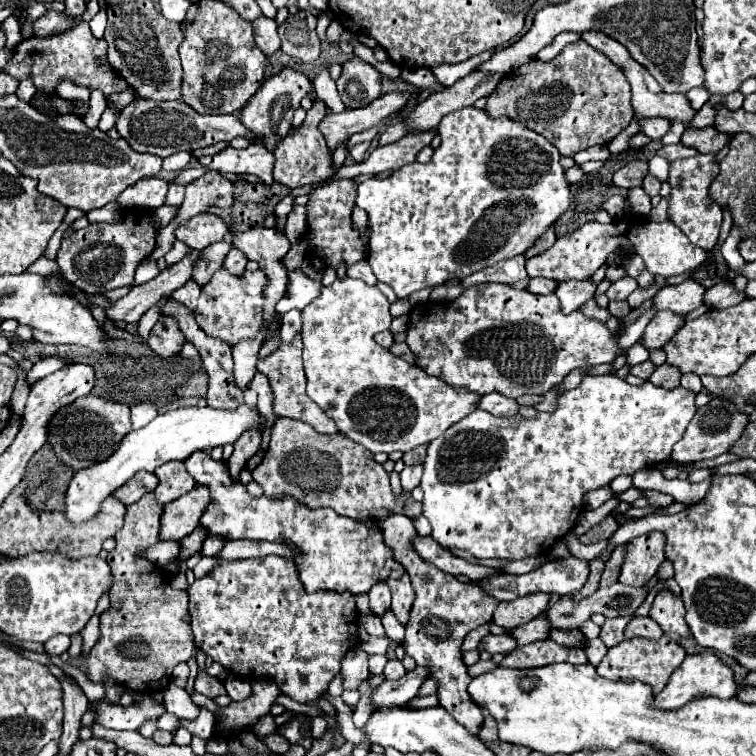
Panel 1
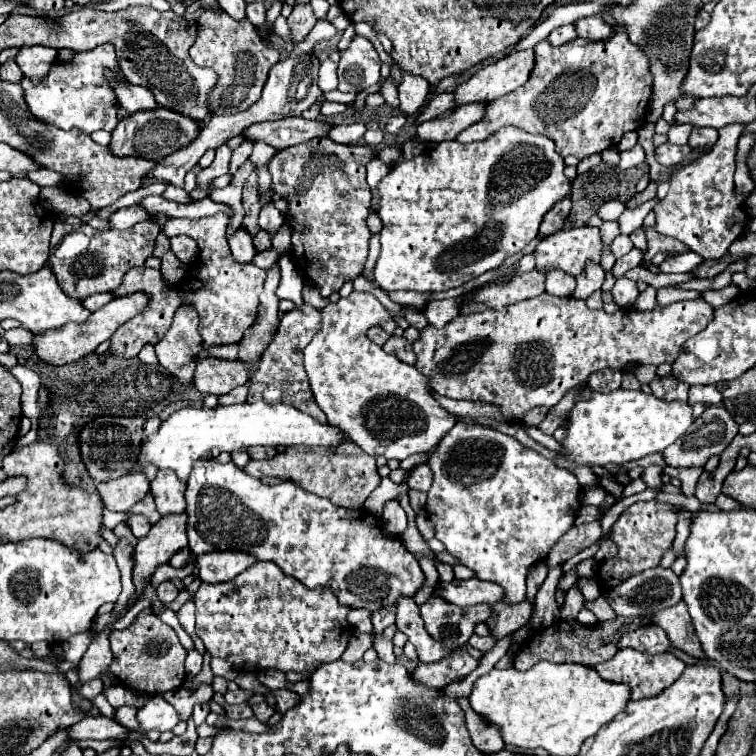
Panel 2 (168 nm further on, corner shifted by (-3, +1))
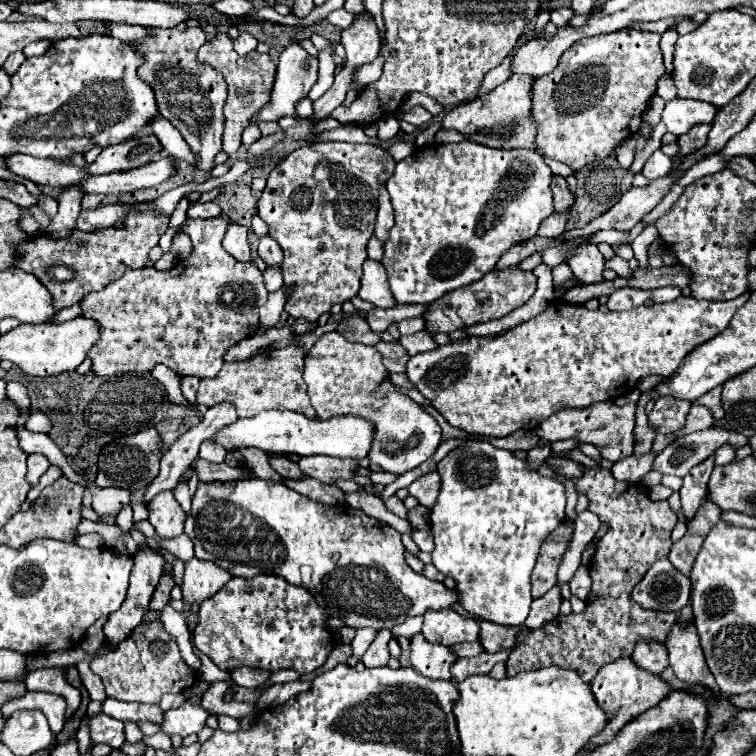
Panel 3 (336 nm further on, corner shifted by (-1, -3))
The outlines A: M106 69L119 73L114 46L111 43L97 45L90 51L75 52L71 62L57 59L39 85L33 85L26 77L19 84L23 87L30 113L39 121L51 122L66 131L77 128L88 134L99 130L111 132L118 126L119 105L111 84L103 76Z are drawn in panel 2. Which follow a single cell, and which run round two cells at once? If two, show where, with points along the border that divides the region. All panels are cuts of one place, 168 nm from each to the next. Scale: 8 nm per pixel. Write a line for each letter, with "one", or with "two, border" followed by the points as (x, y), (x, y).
A: one

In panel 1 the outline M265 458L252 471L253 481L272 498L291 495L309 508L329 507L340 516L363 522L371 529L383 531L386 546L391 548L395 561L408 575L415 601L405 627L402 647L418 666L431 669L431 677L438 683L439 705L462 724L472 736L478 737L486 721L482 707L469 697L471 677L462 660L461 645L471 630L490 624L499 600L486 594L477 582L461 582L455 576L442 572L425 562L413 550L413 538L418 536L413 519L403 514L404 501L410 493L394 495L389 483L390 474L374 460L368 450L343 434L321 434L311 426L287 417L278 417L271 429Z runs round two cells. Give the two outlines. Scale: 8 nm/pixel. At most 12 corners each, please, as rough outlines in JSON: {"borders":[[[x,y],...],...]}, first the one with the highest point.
{"borders":[[[278,417],[253,481],[380,529],[410,495],[365,447]],[[403,513],[380,530],[416,595],[402,647],[431,669],[439,705],[472,736],[460,648],[499,600],[425,562]]]}

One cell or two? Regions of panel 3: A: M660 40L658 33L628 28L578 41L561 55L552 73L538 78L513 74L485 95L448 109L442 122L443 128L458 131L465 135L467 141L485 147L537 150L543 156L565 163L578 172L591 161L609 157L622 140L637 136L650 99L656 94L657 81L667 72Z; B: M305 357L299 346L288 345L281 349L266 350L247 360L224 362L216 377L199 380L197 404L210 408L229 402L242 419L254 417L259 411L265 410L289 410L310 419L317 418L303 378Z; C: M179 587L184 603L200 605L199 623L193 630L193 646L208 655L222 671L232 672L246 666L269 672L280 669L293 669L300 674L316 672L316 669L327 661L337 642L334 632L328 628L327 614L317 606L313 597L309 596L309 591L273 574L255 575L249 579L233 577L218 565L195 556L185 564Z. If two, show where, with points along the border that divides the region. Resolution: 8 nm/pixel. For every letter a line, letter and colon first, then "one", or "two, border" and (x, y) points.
A: two, border (535, 78), (531, 89), (531, 115), (536, 127), (535, 143), (537, 150)
B: one
C: two, border (231, 576), (214, 594), (199, 604)

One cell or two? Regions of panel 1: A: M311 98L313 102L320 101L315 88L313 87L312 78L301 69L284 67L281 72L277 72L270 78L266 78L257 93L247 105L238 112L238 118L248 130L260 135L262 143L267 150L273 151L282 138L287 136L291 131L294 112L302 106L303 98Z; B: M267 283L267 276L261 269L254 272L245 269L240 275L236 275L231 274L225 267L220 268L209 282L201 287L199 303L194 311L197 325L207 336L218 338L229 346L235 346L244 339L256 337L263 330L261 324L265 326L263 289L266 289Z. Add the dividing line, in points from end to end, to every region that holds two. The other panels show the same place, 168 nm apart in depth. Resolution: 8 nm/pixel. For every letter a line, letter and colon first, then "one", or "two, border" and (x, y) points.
A: one
B: one

